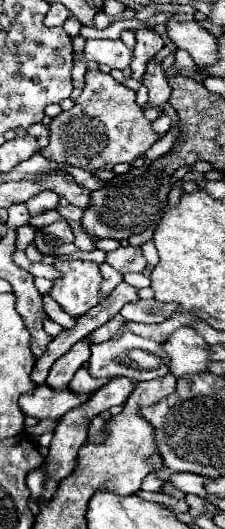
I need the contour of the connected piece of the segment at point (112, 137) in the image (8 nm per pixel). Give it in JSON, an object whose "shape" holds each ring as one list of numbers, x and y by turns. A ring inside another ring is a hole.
{"shape":[[89,63,87,67,85,87,75,101,75,107,53,117,49,127,49,145,41,155,49,161,81,167,91,173,109,171,117,163,133,163,155,141,159,141,159,135,143,117,143,109,135,103,135,91,123,87,111,75,101,73,95,63]]}

